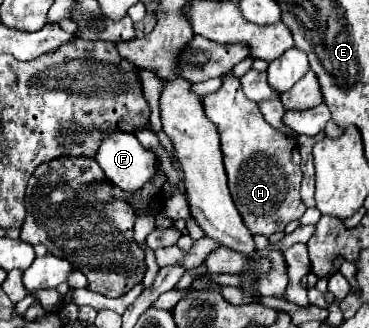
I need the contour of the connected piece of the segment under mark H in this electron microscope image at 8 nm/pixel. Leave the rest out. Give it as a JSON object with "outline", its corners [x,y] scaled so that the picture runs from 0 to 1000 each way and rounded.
{"outline":[[[612,229],[602,265],[585,284],[553,290],[547,314],[558,357],[591,387],[618,570],[667,692],[683,716],[705,710],[721,723],[770,704],[786,674],[813,668],[829,643],[829,625],[813,613],[818,515],[802,424],[715,369],[699,320],[656,284],[650,241],[634,229]]]}

